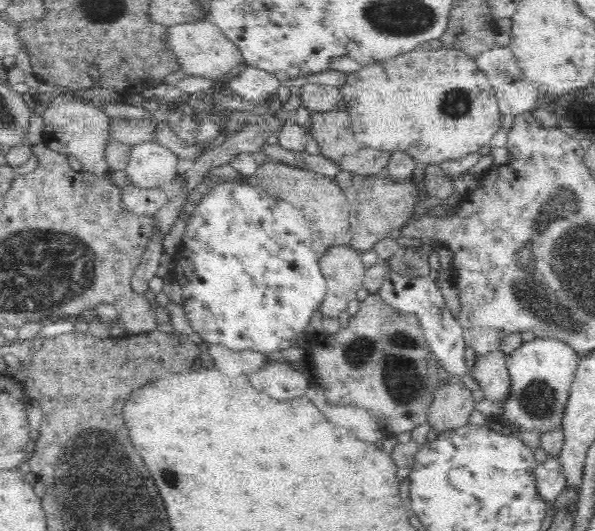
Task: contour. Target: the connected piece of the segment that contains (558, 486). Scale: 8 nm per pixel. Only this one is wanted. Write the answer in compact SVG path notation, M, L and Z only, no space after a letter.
M547 456L546 462L537 463L535 468L536 489L546 502L554 504L566 487L566 477L562 465L556 457Z

